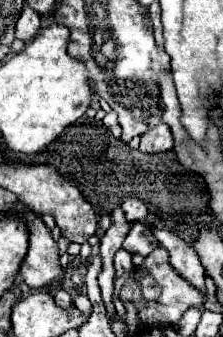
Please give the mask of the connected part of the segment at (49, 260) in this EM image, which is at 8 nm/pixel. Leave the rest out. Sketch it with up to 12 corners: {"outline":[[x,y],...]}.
{"outline":[[27,212],[29,252],[21,274],[29,288],[55,282],[63,268],[43,220]]}

